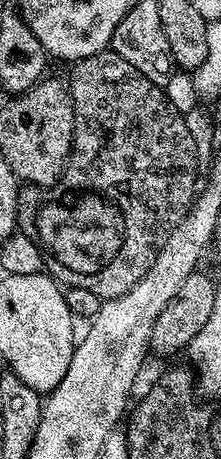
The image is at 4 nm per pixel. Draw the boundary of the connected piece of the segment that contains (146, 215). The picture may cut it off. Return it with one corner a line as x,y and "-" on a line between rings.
108,49
93,57
85,57
78,60
72,67
75,68
71,71
69,90
71,104
75,110
75,141
73,144
75,188
63,188
59,185
24,186
17,205
17,227
21,234
36,243
50,262
51,259
55,262
51,268
49,267
49,271
60,284
66,285
68,288
85,289
101,301
106,301
129,293
129,289
133,289
133,285
137,285
137,281
141,281
141,277
145,277
145,273
153,265
160,247
166,243
167,238
173,233
173,229
177,229
177,225
181,225
181,221
190,211
191,203
197,194
197,184
200,182
199,151
195,148
195,135
191,132
190,125
183,120
184,112
176,108
175,104
167,98
166,90
160,84
149,81
149,77
137,73
137,69
133,69
133,65
129,65
129,61
125,61
125,57
121,57
116,51

